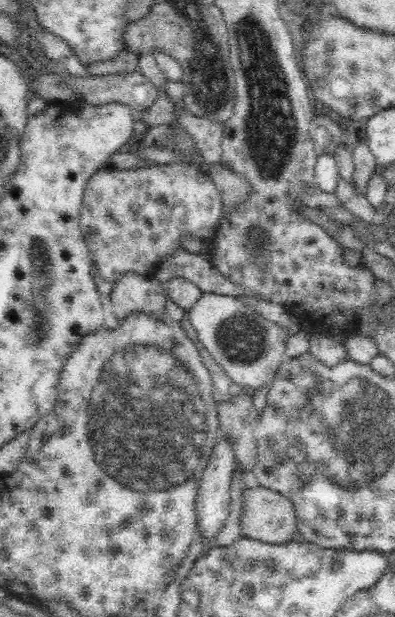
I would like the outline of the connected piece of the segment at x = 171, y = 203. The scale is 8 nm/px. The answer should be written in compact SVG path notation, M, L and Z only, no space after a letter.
M165 165L159 168L122 171L100 167L85 187L81 207L81 228L101 275L114 283L126 269L151 274L160 257L164 257L170 249L179 249L180 231L191 231L210 240L222 205L223 199L213 179L204 176L203 171L198 168Z

